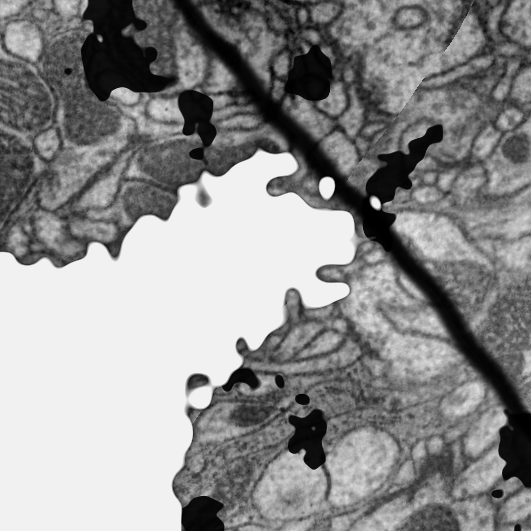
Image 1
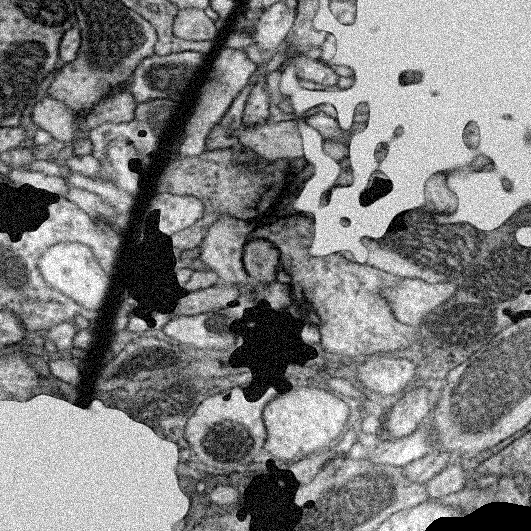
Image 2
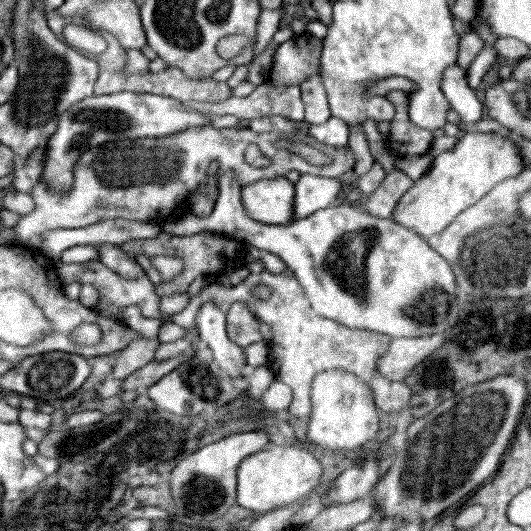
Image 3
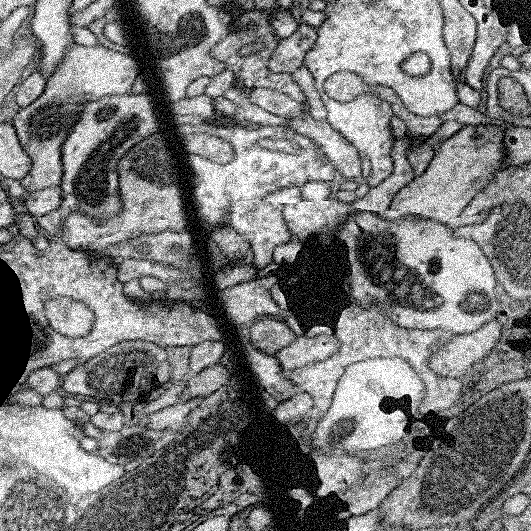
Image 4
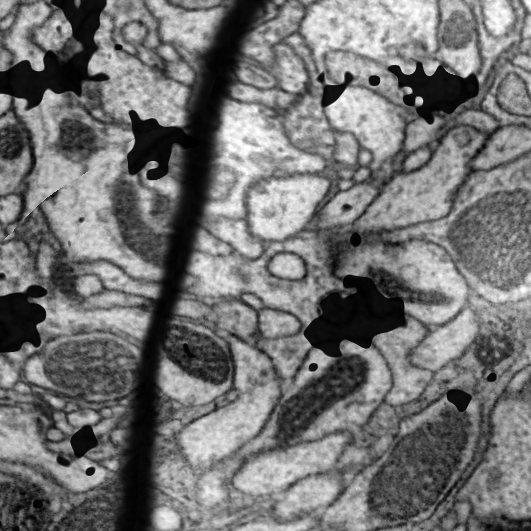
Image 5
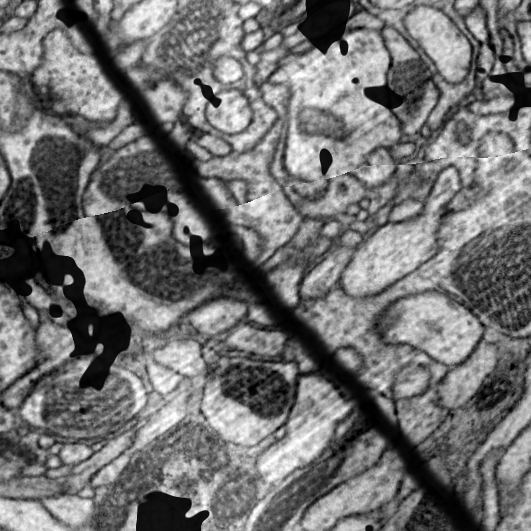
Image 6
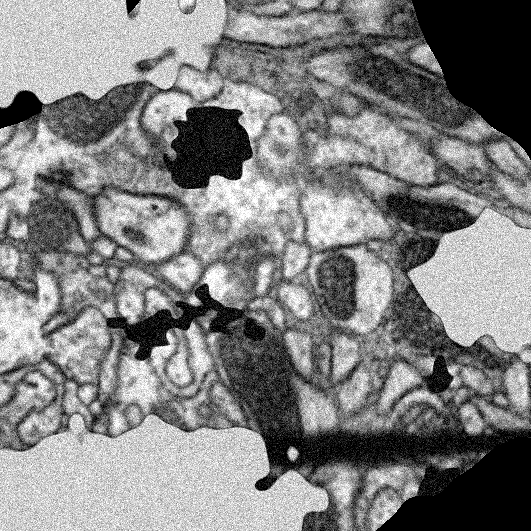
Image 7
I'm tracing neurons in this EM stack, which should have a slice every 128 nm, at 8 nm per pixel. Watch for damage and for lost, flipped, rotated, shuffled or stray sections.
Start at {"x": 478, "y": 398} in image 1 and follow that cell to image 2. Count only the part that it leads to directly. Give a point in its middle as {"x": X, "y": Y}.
{"x": 384, "y": 376}

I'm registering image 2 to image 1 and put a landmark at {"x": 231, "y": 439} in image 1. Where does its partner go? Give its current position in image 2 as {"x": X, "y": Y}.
{"x": 159, "y": 377}

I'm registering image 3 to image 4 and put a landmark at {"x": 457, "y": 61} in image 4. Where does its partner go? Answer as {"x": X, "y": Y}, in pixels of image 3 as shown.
{"x": 460, "y": 69}

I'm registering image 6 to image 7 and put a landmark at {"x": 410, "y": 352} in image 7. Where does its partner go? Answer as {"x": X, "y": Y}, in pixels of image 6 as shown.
{"x": 165, "y": 429}

